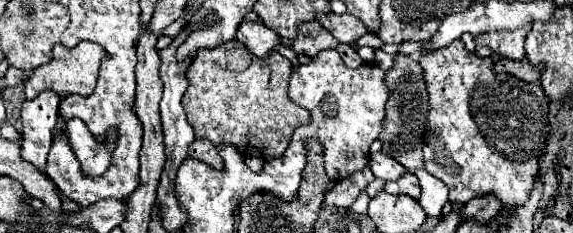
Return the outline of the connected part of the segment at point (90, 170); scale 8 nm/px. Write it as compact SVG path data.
M74 118L74 120L66 122L64 134L66 134L78 162L82 164L84 174L102 176L106 172L106 168L110 166L114 142L116 142L116 132L110 130L108 140L104 144L98 144L94 140L94 136L90 134L90 130L86 128L86 124L80 122L78 118Z

